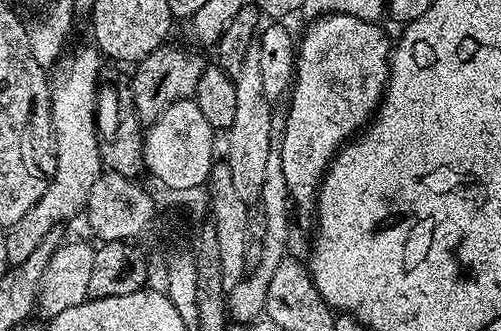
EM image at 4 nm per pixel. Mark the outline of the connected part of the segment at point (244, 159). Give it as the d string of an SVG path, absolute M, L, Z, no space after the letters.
M254 45L247 53L247 61L243 61L243 69L239 69L239 73L233 80L235 85L235 121L231 121L231 125L227 128L229 135L225 139L225 155L224 162L229 164L231 169L231 185L235 185L235 193L239 193L239 197L246 205L253 205L260 200L263 193L263 183L266 180L266 164L267 157L275 150L275 133L273 137L273 111L270 100L265 98L263 93L263 76L259 73L259 57L261 53L260 46Z

